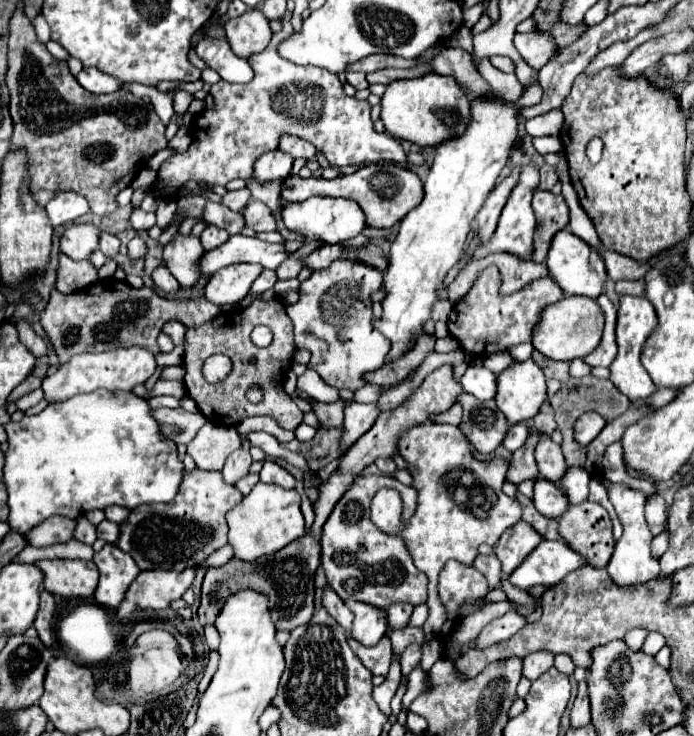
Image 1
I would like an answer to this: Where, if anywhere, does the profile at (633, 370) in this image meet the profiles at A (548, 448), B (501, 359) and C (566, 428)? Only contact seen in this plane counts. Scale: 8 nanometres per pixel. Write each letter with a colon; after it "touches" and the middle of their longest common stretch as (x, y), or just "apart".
A: apart
B: apart
C: touches (620, 391)

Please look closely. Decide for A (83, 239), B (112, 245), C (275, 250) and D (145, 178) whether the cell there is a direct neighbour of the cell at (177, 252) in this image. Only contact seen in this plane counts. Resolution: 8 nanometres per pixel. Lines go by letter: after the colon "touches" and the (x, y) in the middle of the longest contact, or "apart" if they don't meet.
A: apart
B: apart
C: touches (200, 262)
D: apart

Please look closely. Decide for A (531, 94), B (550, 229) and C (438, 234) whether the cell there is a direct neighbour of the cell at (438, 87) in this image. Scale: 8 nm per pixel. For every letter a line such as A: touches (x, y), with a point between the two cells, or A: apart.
A: apart
B: apart
C: touches (464, 129)

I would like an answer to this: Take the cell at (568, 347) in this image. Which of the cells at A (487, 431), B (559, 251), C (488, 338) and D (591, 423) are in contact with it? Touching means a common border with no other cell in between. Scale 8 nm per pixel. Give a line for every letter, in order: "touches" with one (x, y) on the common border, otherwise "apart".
A: apart
B: touches (581, 295)
C: touches (539, 316)
D: apart

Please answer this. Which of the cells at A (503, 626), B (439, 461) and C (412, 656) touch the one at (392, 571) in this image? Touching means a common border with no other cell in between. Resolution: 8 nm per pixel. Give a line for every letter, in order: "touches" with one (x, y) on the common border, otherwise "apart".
A: apart
B: touches (399, 536)
C: apart

